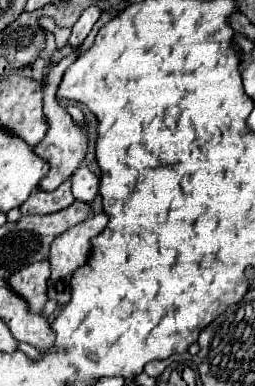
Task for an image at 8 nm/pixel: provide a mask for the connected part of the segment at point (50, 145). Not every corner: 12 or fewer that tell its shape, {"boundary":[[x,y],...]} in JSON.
{"boundary":[[72,53],[49,72],[45,116],[51,124],[35,152],[51,164],[41,188],[59,188],[83,164],[85,124],[59,106],[56,92]]}

